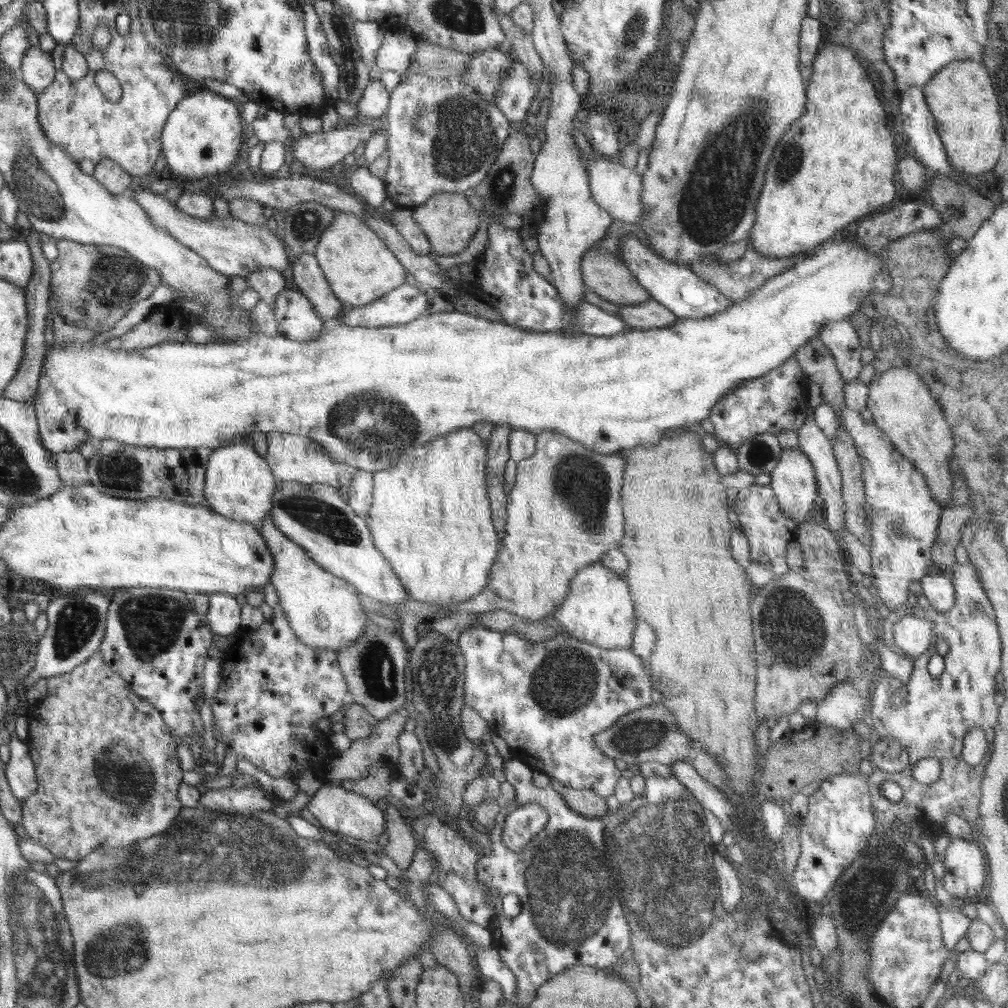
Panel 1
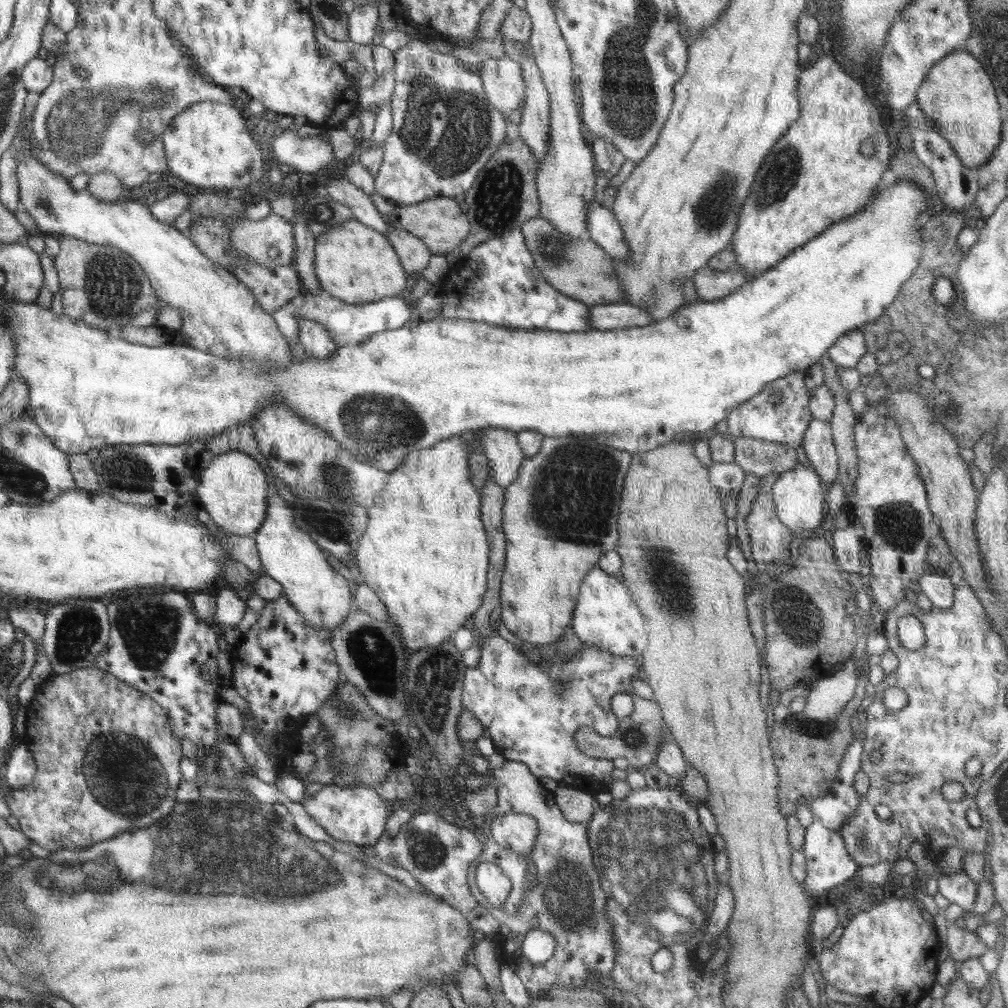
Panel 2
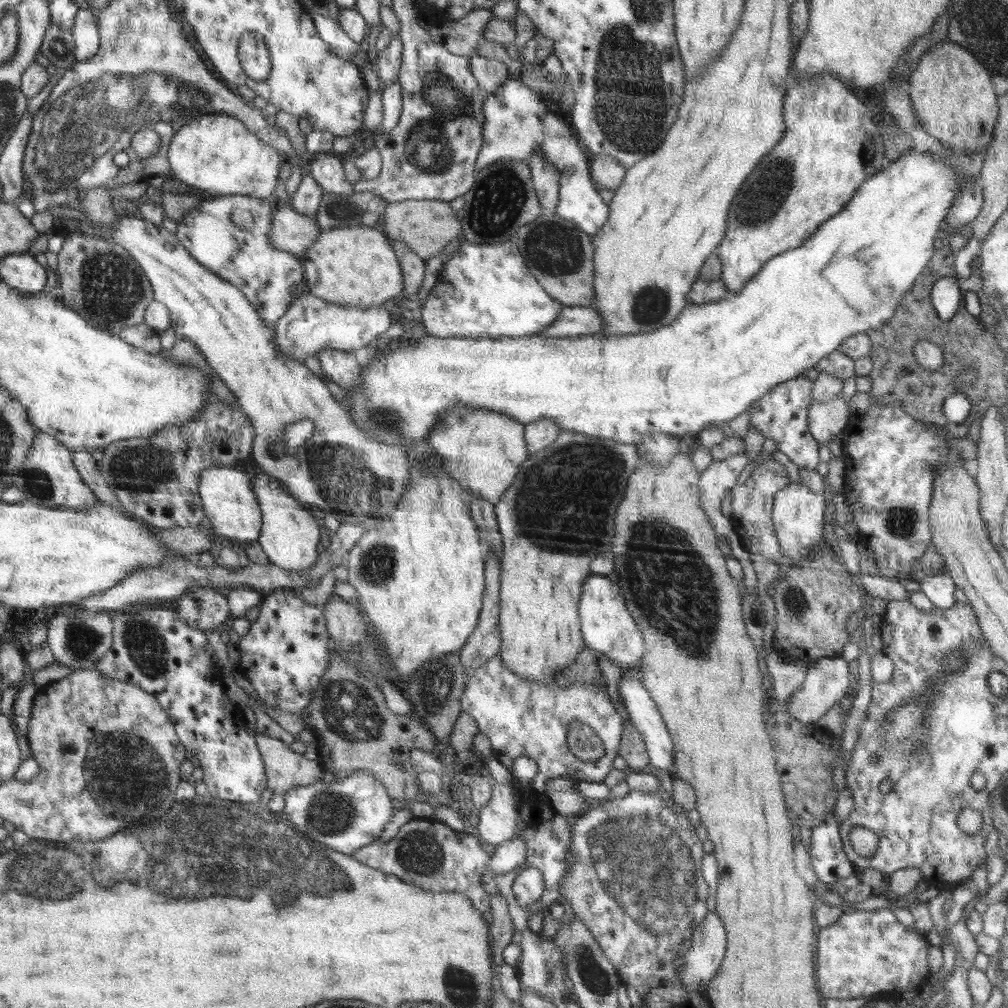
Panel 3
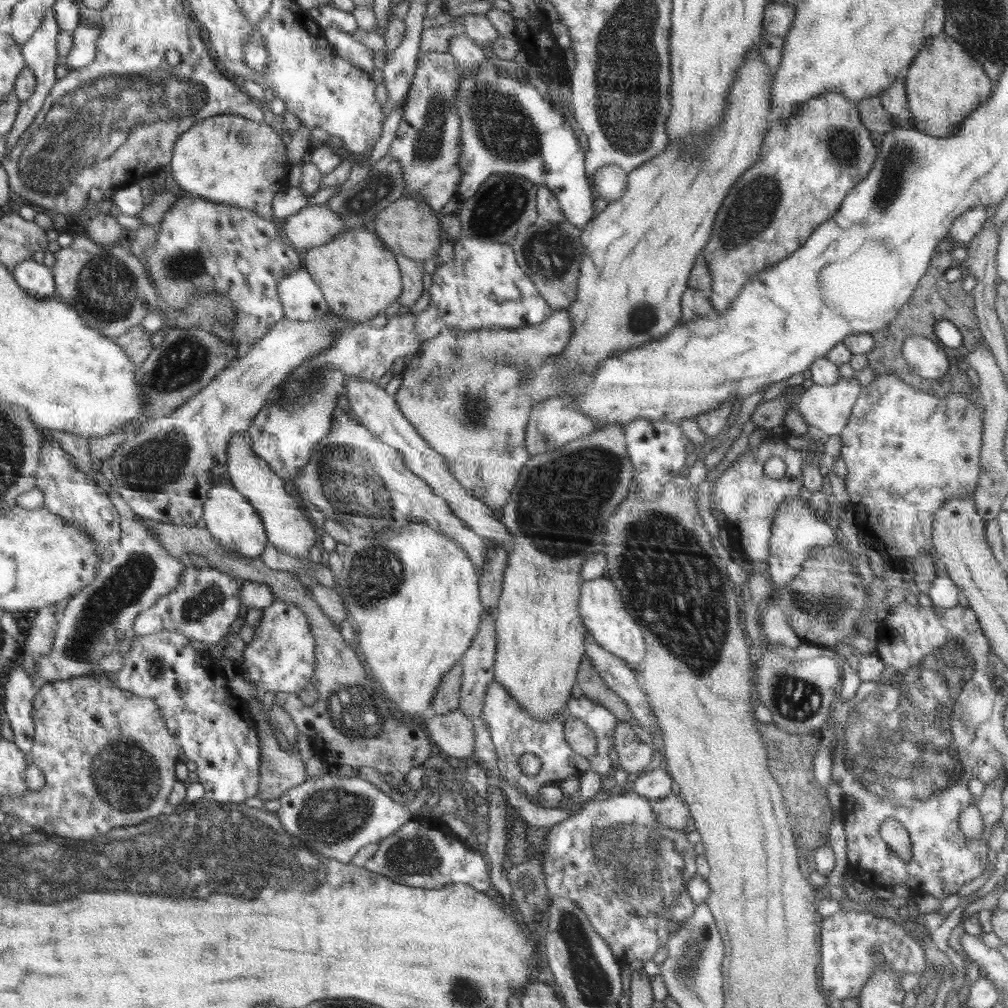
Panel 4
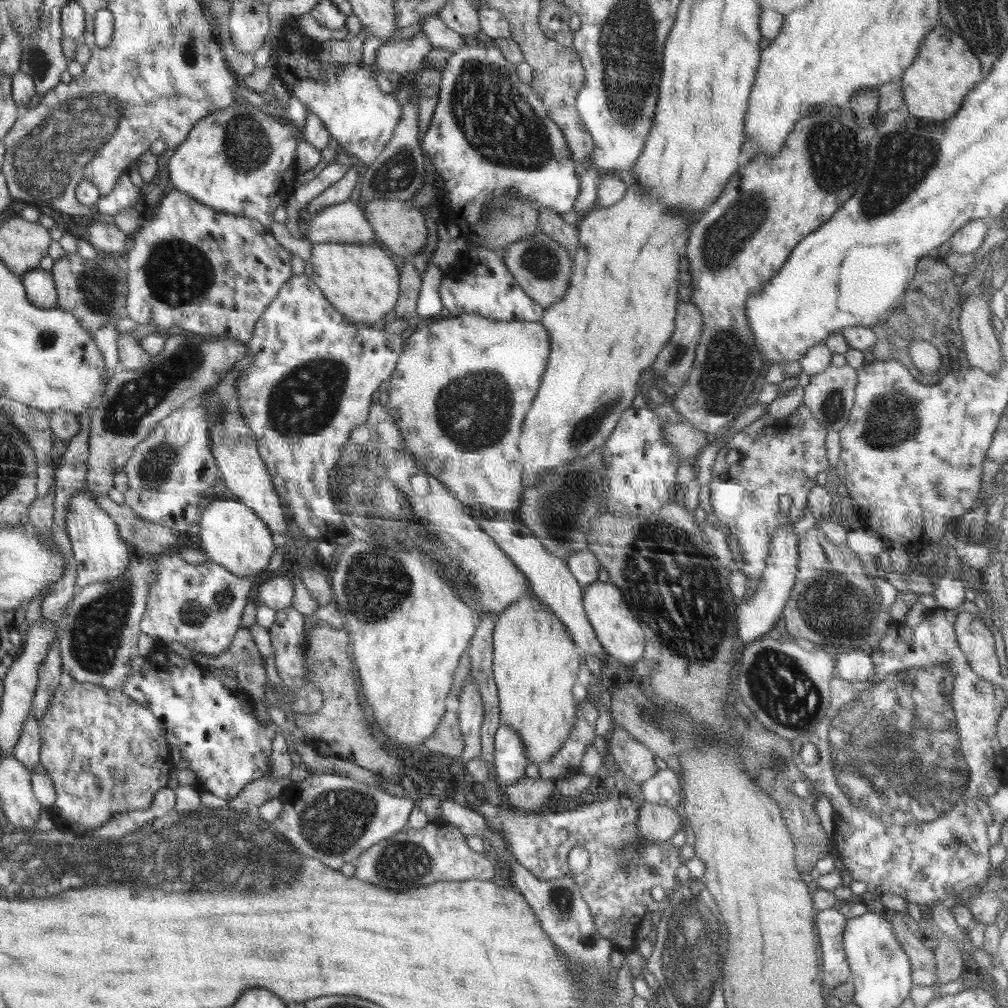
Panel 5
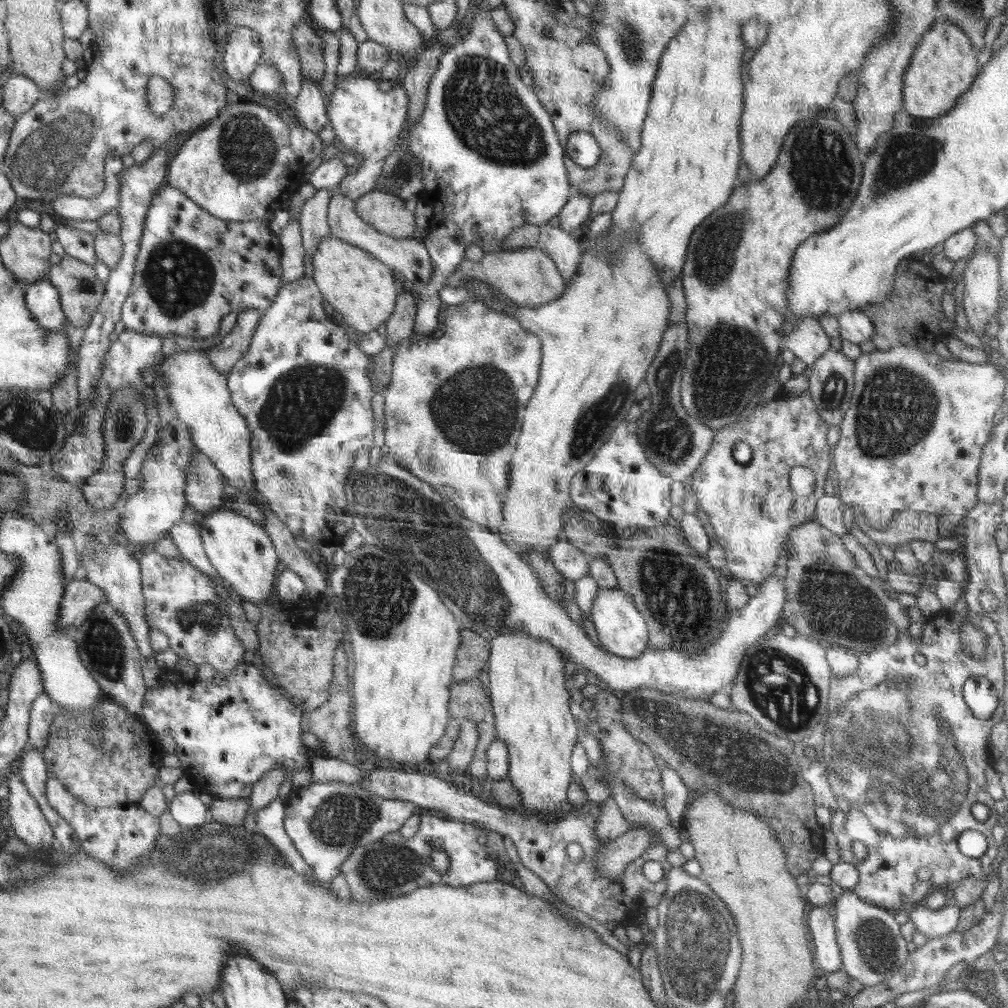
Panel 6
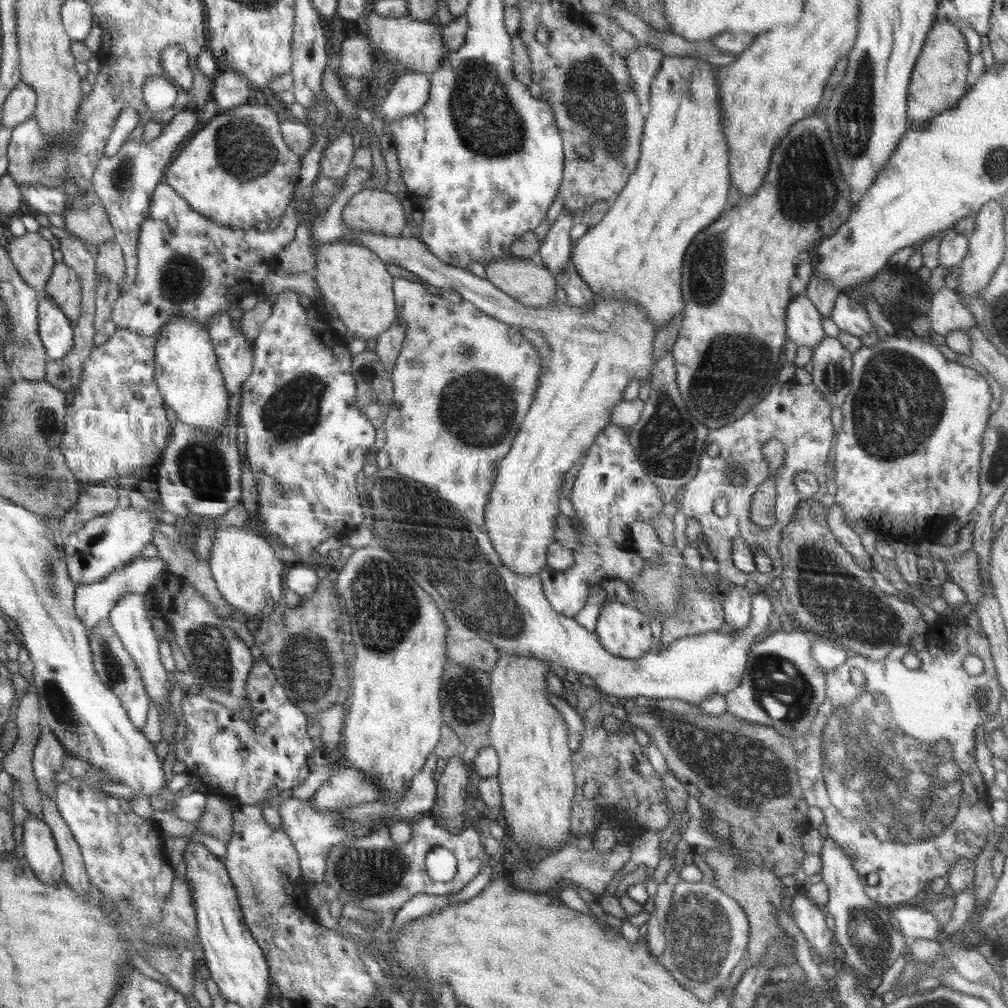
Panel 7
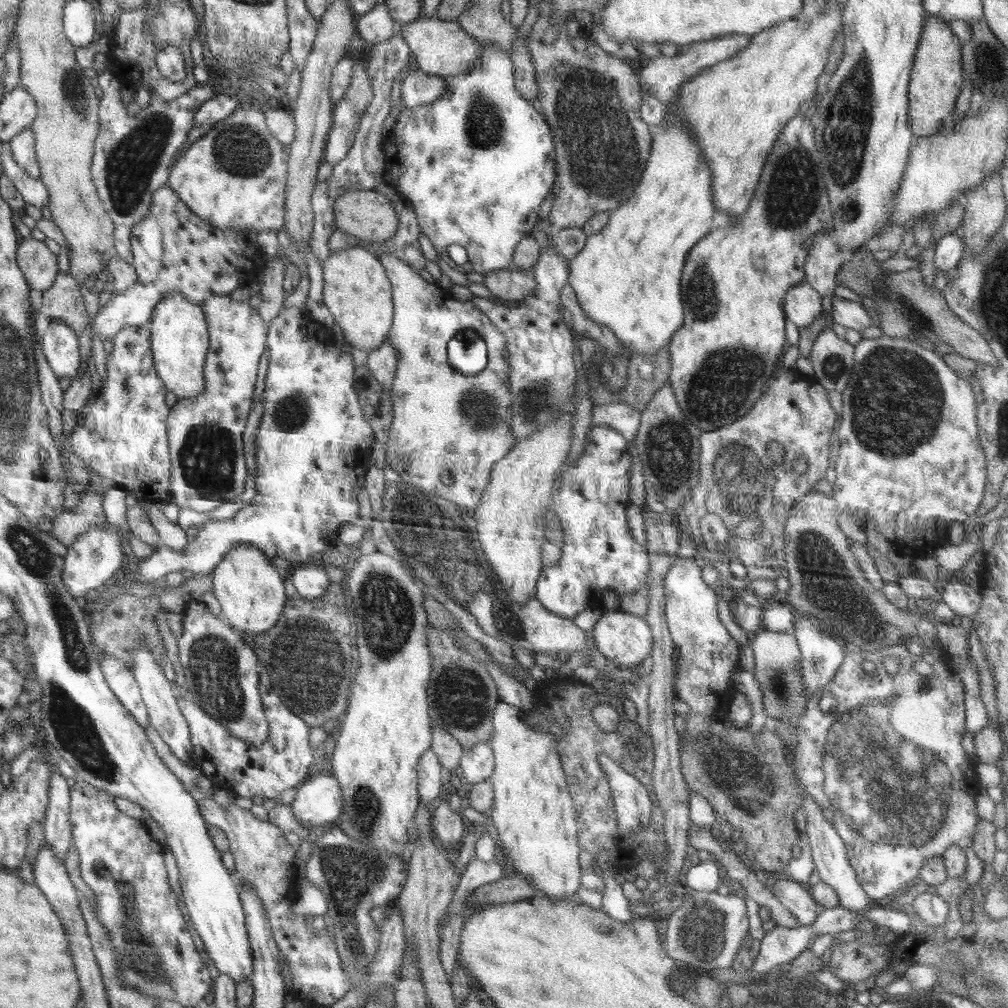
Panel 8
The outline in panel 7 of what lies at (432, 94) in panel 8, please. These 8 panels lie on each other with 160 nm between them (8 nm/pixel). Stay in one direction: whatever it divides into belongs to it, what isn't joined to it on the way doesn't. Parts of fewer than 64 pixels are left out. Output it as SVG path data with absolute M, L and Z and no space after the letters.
M415 71L401 72L389 87L388 95L382 102L373 103L384 123L419 113L427 105L431 96L431 75Z

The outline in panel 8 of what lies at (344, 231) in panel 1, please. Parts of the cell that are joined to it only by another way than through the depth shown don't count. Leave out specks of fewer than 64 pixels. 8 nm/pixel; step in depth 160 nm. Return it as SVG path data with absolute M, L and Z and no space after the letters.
M364 247L333 252L323 262L323 301L353 348L372 352L387 339L392 324L392 299L387 272Z

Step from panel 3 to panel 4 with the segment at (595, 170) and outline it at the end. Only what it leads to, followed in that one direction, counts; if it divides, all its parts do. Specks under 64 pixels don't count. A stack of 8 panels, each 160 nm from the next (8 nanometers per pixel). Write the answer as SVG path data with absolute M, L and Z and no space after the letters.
M606 165L596 170L591 186L594 194L608 202L621 197L626 191L627 172L616 165Z

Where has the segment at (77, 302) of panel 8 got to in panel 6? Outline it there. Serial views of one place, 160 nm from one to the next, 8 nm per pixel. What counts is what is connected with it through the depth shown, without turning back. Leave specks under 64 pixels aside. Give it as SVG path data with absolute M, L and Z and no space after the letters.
M64 256L59 264L52 267L48 273L52 286L59 289L62 297L62 309L66 315L67 324L74 328L86 330L91 324L106 292L106 285L103 285L96 276L90 263L82 262L80 259Z

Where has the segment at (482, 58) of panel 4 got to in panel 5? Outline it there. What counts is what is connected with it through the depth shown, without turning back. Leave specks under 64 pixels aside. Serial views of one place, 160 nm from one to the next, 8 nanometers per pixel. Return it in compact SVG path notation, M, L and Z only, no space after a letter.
M427 15L421 18L421 32L432 43L434 52L438 49L446 49L452 54L462 50L466 46L462 34L448 28L437 15Z

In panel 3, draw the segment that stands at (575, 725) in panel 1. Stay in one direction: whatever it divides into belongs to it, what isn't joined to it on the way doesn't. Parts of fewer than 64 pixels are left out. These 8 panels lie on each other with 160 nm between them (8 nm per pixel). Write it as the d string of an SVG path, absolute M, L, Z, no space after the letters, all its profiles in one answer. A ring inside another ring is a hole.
M494 656L488 663L476 669L474 675L468 677L465 683L464 694L460 698L462 710L470 714L477 722L480 732L484 732L491 742L493 756L510 771L515 758L528 757L537 762L537 775L531 780L531 790L538 796L545 796L546 784L553 778L570 777L576 782L600 782L606 778L610 770L614 770L612 761L619 755L619 746L624 730L623 718L616 712L614 705L606 691L604 683L595 682L591 686L559 687L554 682L539 684L531 679L520 678L518 675L504 667L500 656ZM574 719L584 722L581 731L587 738L596 734L602 739L605 746L605 755L595 762L583 761L579 756L574 756L567 747L567 728Z

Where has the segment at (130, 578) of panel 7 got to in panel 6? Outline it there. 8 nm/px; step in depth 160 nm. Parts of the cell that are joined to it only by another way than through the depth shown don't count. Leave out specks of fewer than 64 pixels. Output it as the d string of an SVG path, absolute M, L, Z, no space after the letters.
M85 579L66 584L66 593L59 608L57 629L69 632L70 628L80 626L104 602L105 596L98 586Z

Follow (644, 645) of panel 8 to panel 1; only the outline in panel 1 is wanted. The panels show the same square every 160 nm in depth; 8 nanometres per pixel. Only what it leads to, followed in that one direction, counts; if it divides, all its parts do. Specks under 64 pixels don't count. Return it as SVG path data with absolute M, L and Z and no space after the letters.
M599 562L574 575L564 603L560 603L551 616L560 622L566 633L600 648L630 649L633 643L637 616L629 586L624 578Z

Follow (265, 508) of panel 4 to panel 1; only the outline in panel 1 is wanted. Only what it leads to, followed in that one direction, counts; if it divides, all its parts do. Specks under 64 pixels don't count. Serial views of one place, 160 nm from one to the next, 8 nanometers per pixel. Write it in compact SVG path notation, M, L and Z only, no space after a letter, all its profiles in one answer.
M270 515L259 528L275 558L276 570L272 574L271 585L276 590L279 606L288 617L289 627L298 640L309 647L321 651L331 650L336 654L354 645L368 626L357 589L343 578L324 570L298 544L280 534Z

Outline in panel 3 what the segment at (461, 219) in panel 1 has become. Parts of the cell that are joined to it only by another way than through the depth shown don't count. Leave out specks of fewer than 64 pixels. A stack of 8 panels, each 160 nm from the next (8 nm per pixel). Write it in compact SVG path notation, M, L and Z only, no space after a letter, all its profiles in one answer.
M398 201L389 203L382 214L380 226L393 241L400 241L425 260L438 256L446 244L463 232L460 220L456 218L450 204L444 201Z

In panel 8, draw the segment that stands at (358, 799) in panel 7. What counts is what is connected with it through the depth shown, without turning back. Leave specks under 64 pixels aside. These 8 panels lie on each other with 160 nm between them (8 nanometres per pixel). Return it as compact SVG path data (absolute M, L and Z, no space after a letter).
M314 775L297 787L294 797L294 815L304 826L324 828L335 823L342 814L342 798L338 781L332 776Z

